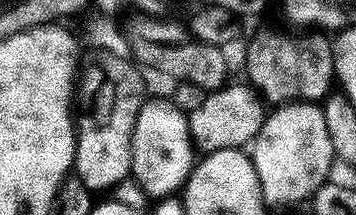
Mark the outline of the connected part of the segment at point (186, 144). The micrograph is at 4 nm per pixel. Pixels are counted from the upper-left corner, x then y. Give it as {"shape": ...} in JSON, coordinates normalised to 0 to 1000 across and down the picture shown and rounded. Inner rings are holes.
{"shape":[[[416,460],[385,530],[379,619],[368,647],[368,819],[376,851],[416,916],[478,916],[522,860],[551,744],[553,707],[542,684],[537,586],[520,521],[489,502],[469,465]]]}

